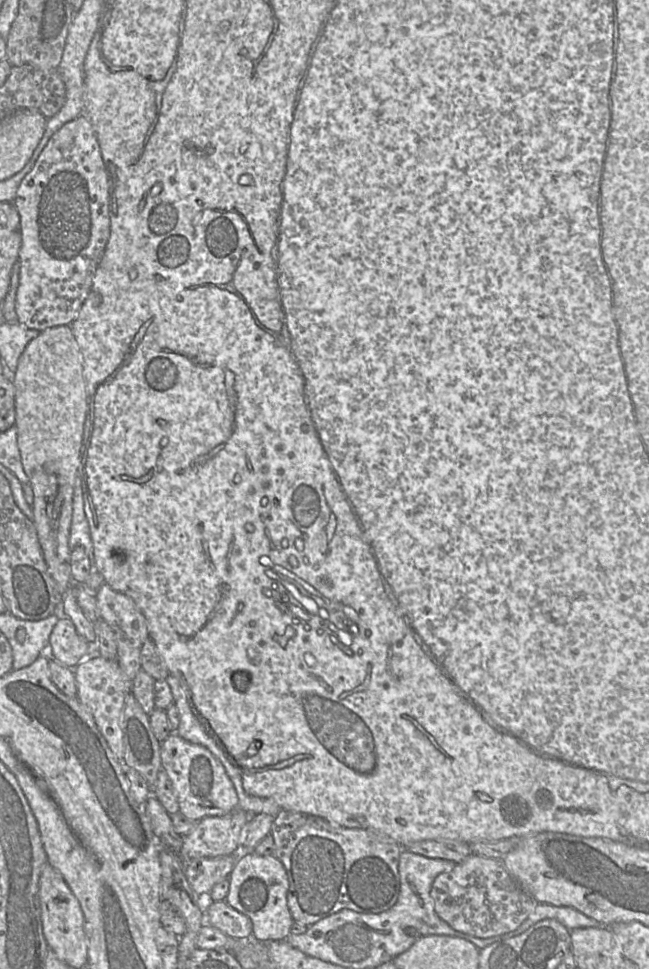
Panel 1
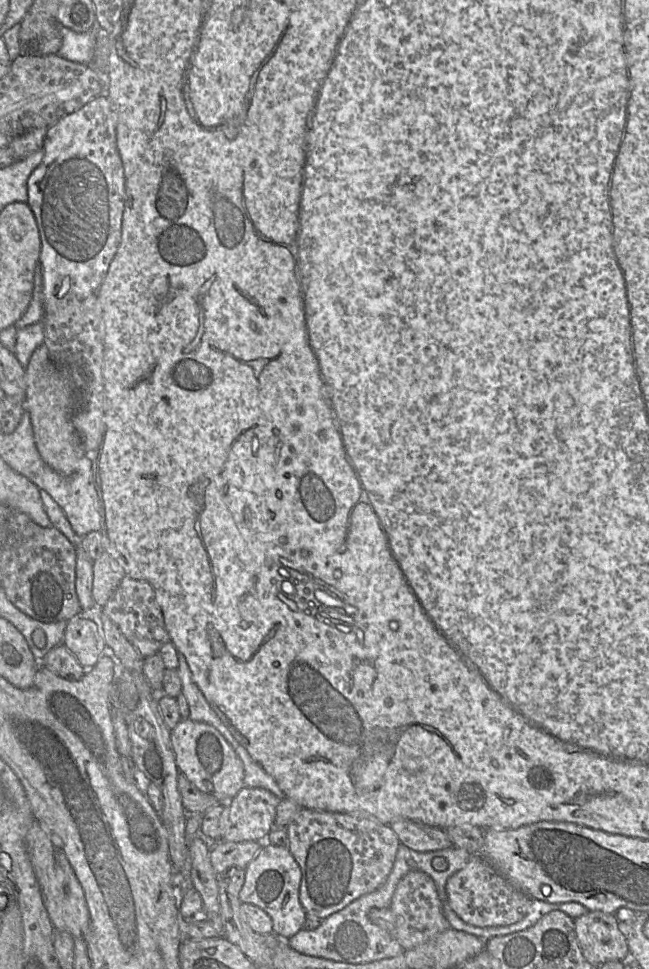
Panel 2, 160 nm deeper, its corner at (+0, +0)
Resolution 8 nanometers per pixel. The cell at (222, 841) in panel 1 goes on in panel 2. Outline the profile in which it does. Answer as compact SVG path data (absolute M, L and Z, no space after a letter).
M242 788L238 794L227 803L228 819L225 830L218 842L265 841L274 829L276 808L281 802L277 796L263 788Z

